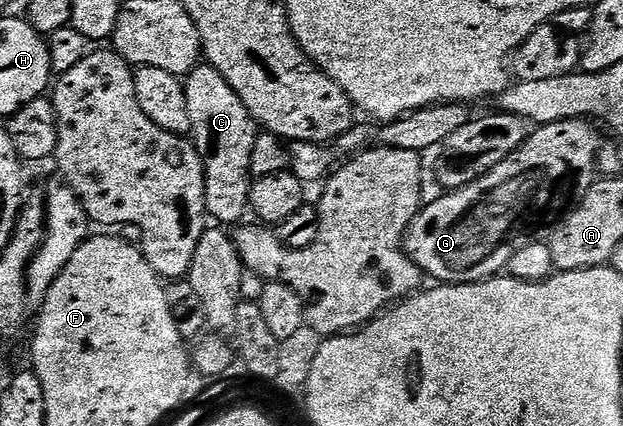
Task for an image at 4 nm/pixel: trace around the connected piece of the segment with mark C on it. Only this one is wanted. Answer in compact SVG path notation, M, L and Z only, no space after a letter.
M198 65L184 80L185 96L193 122L192 134L197 135L195 143L203 149L205 161L205 206L208 214L221 223L237 225L250 210L251 155L259 134L258 124L254 123L243 101L227 85L223 76L211 66Z

